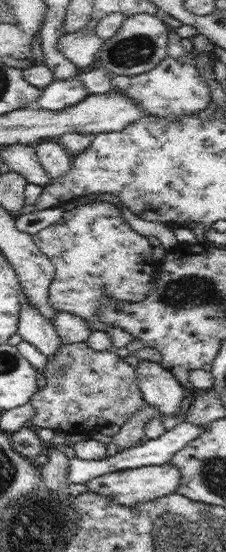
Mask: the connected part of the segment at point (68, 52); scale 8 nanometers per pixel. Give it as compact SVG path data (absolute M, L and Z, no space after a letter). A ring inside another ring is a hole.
M77 30L66 33L57 40L57 47L77 67L84 68L96 60L102 40L94 30Z

